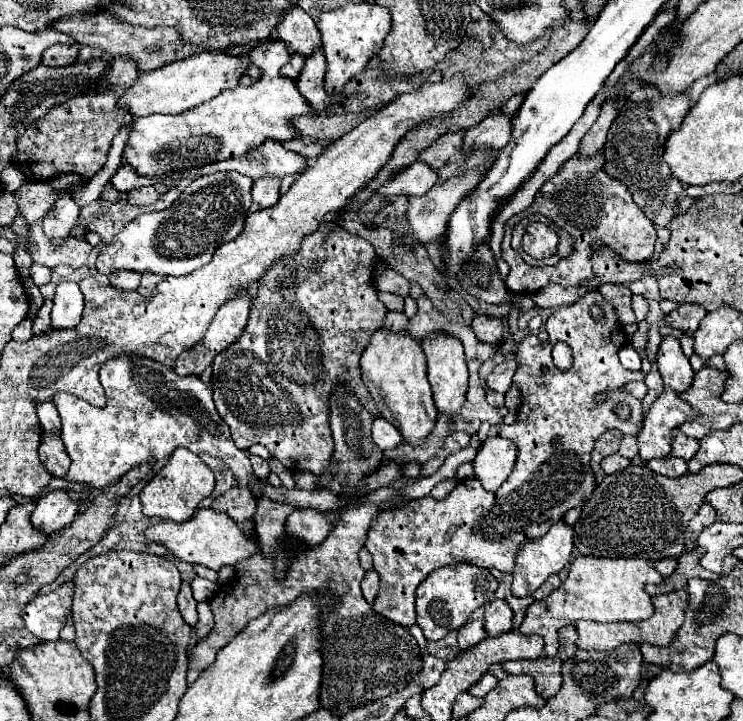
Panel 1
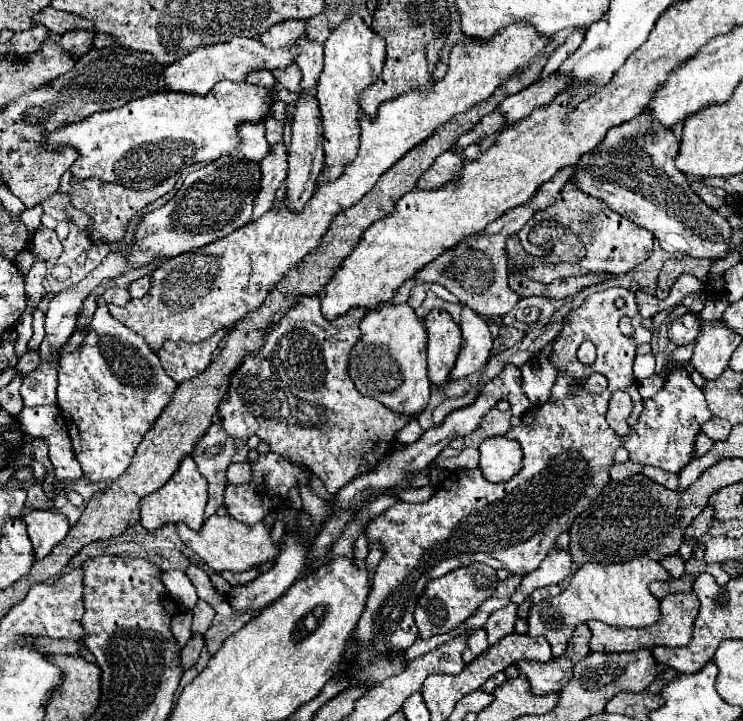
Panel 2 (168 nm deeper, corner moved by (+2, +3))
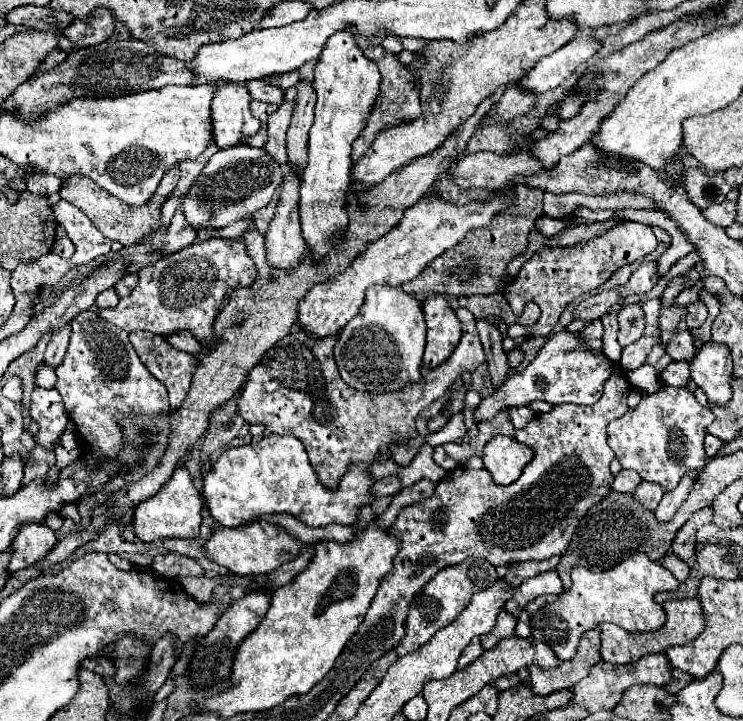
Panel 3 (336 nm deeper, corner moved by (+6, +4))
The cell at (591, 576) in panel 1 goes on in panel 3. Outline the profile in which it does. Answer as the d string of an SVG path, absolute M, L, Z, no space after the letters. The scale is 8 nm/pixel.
M643 552L633 554L619 566L605 572L591 572L587 568L573 568L573 586L557 596L555 602L545 604L531 616L531 638L545 642L559 660L569 660L575 654L579 638L585 630L595 628L599 622L613 622L627 632L651 632L665 624L663 608L653 600L657 592L673 590L679 582L659 562L649 560Z

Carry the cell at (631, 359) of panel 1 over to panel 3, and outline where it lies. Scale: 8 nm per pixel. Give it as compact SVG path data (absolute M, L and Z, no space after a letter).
M643 364L631 372L627 372L627 380L639 390L639 392L645 392L645 394L651 394L651 392L657 392L661 388L661 380L659 380L659 372L649 366L649 364Z

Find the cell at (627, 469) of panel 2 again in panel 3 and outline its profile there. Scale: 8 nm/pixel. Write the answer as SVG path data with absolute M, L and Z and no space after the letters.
M621 470L615 476L611 488L617 490L617 492L633 492L639 482L641 482L641 476L637 476L637 472L633 472L633 470Z

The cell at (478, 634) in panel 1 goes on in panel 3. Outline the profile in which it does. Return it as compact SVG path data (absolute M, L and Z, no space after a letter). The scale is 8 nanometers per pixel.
M473 638L473 640L469 642L469 646L463 650L461 658L459 658L459 668L463 670L463 668L465 668L465 666L469 666L471 662L475 662L475 660L477 660L481 654L483 654L481 642L479 642L479 638Z

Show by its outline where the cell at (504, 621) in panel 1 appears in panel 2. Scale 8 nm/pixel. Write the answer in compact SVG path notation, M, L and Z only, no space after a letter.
M509 603L503 609L493 611L485 623L485 631L489 635L489 645L495 645L501 637L513 633L515 621L517 621L517 605L513 605L513 603Z

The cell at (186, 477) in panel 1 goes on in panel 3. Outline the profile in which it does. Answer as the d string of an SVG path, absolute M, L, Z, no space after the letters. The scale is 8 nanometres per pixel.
M179 466L173 472L171 480L155 496L143 500L135 508L133 528L143 542L153 542L159 538L197 538L201 526L201 510L203 510L201 492L195 488L189 470Z

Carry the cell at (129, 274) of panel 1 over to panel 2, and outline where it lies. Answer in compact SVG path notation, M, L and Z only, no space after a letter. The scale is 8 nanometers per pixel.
M107 289L103 297L107 303L113 303L113 305L125 305L131 299L127 289Z

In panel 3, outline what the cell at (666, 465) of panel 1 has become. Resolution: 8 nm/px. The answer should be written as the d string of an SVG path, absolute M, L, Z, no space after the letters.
M643 480L643 482L635 488L633 496L635 496L637 500L641 500L641 504L645 504L649 510L653 510L653 508L657 508L657 504L661 502L663 492L665 492L665 490L663 490L659 484L649 484L647 480Z

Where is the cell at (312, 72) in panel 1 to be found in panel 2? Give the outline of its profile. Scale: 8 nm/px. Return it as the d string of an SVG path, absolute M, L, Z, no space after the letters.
M301 93L295 115L293 115L293 139L289 145L289 175L285 179L285 205L291 213L301 213L313 195L313 181L321 171L323 149L321 149L321 113L317 111L317 101L313 93Z

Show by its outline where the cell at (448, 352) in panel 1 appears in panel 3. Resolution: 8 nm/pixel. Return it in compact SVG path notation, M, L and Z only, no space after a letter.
M431 296L423 302L423 314L427 322L427 346L423 364L437 368L445 362L461 338L461 324L451 310L449 302L441 296Z

